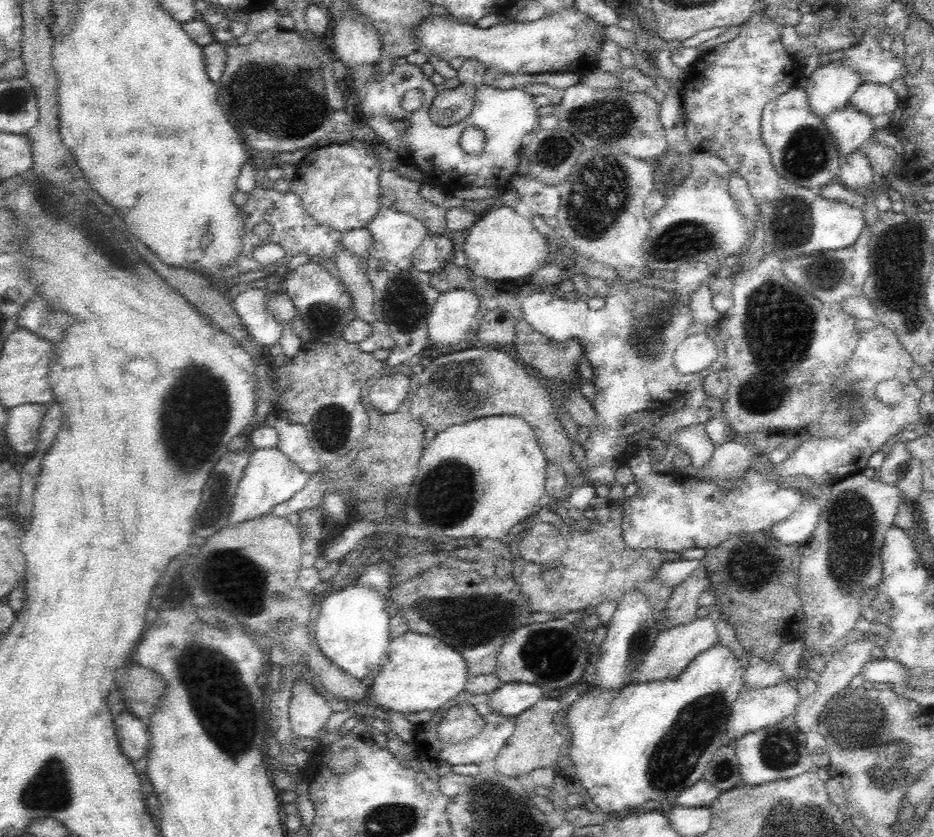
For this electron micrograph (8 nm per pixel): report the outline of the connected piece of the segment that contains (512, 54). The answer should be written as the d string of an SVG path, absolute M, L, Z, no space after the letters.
M576 6L570 9L560 10L551 16L540 18L535 22L518 22L516 20L503 20L500 24L494 24L490 28L478 28L476 25L459 22L454 16L430 16L426 22L418 24L416 37L420 48L428 59L436 58L442 60L452 60L452 58L462 57L464 60L474 58L480 61L486 69L492 68L498 72L507 74L528 74L534 75L544 72L586 72L598 68L598 54L602 52L604 44L604 27L594 21L592 17L580 12Z

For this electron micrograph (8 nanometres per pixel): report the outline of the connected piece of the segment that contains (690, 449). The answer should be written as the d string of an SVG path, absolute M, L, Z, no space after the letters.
M699 422L677 430L671 442L690 456L694 467L700 468L710 462L715 449L715 444L708 438L705 423Z

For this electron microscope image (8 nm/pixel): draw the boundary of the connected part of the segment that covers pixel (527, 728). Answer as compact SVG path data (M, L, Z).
M543 696L534 706L516 716L516 728L512 736L506 740L495 758L495 770L505 776L519 778L536 768L552 768L556 766L561 747L566 741L559 733L561 717L560 702L556 698Z

